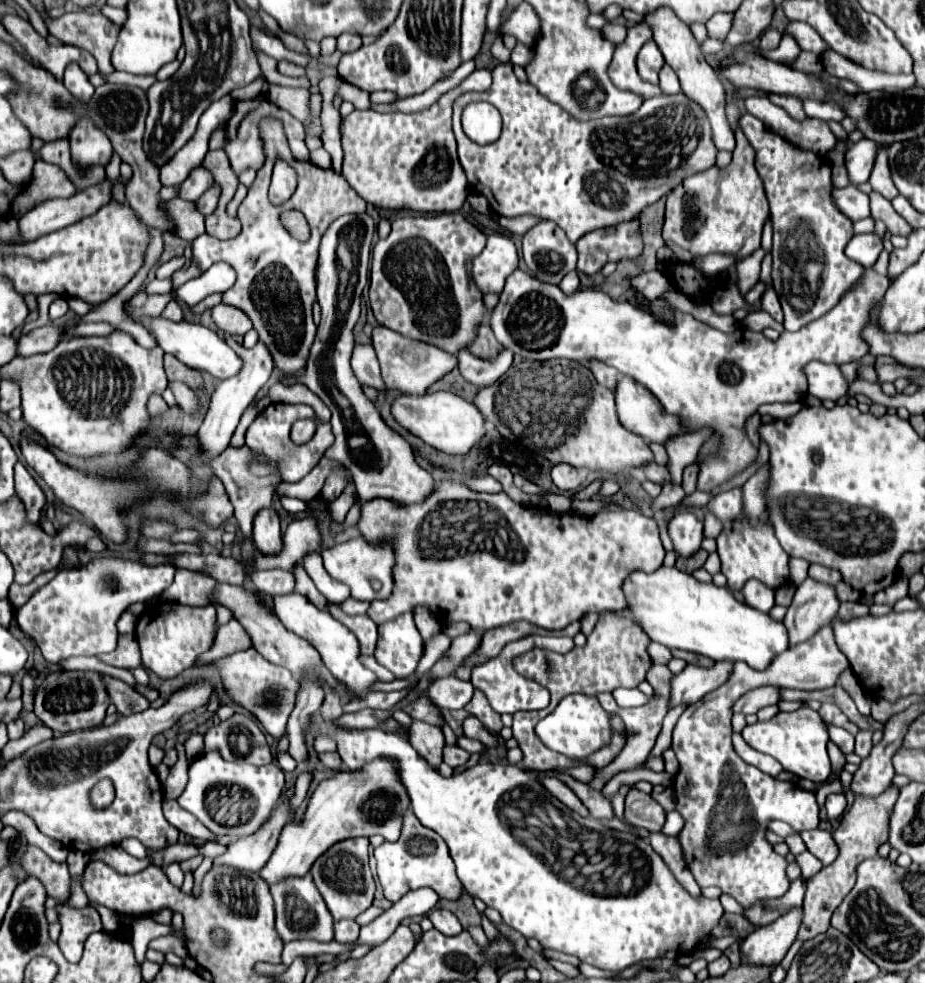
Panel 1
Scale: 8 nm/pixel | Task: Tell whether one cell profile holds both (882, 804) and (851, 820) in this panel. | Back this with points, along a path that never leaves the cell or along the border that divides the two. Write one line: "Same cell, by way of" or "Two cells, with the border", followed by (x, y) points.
Same cell, by way of (867, 815)

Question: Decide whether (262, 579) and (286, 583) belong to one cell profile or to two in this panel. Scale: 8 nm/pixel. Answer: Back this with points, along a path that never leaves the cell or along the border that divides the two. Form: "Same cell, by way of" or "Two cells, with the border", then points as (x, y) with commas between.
Same cell, by way of (275, 574)

